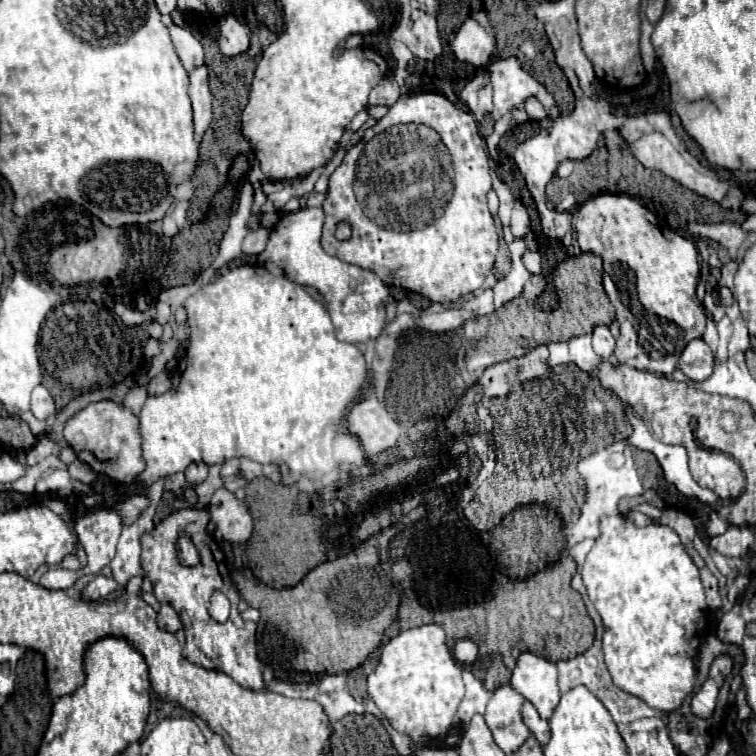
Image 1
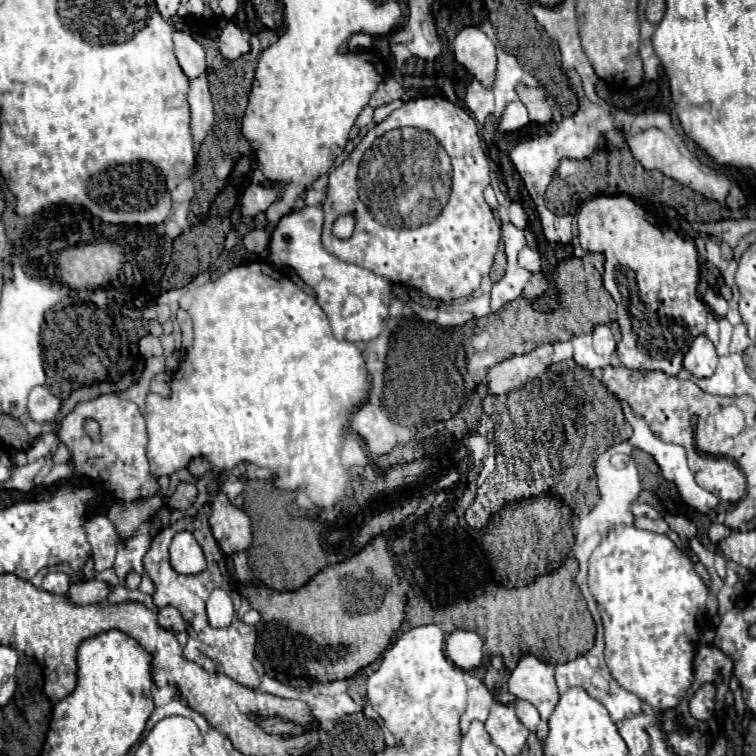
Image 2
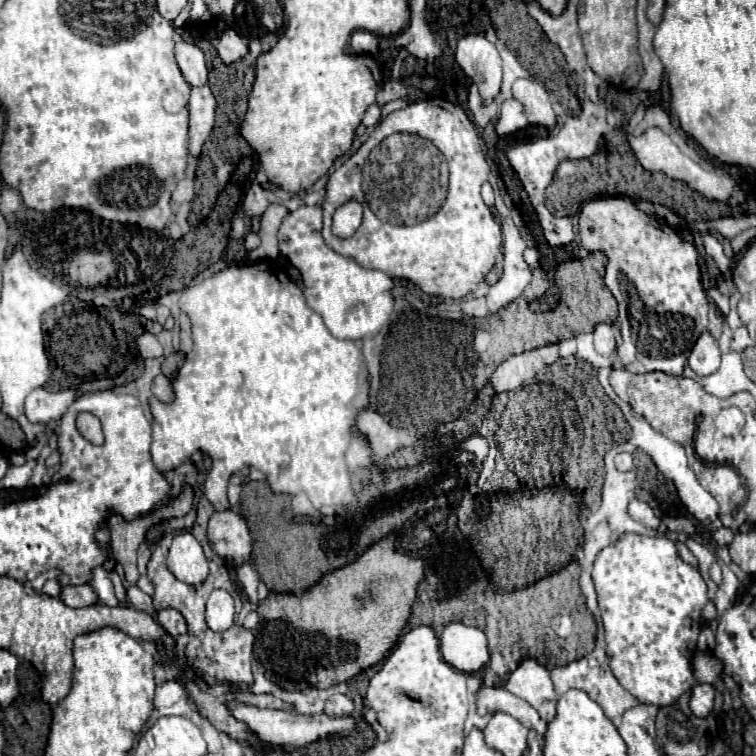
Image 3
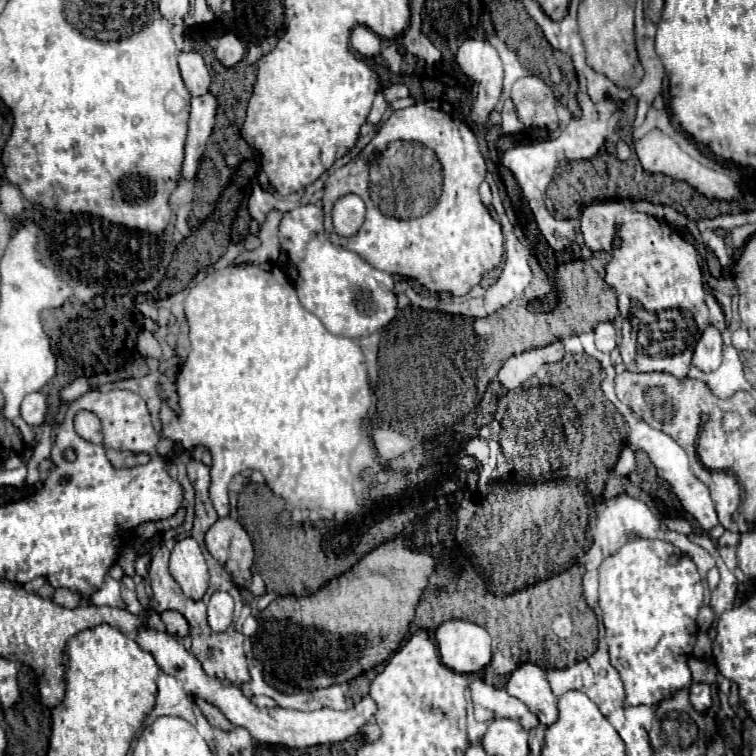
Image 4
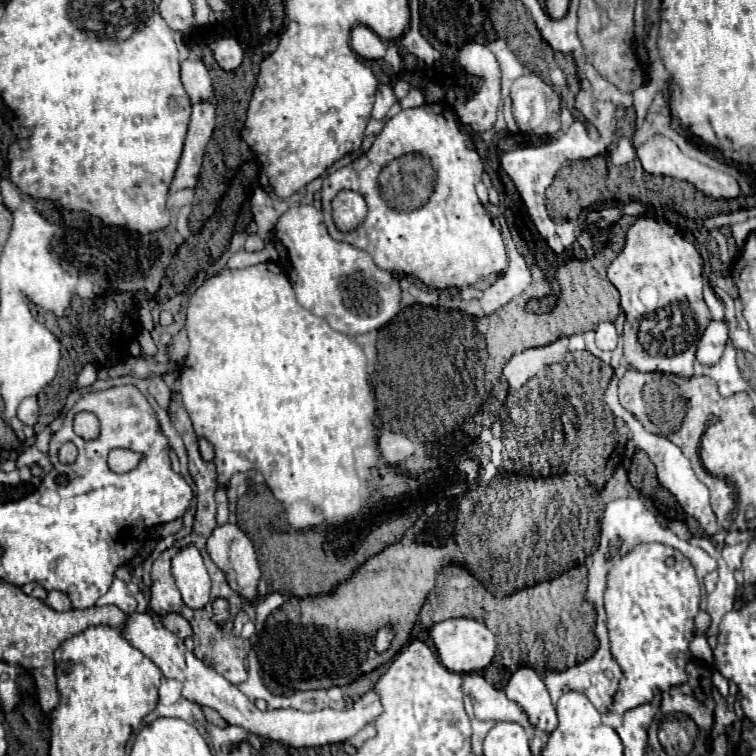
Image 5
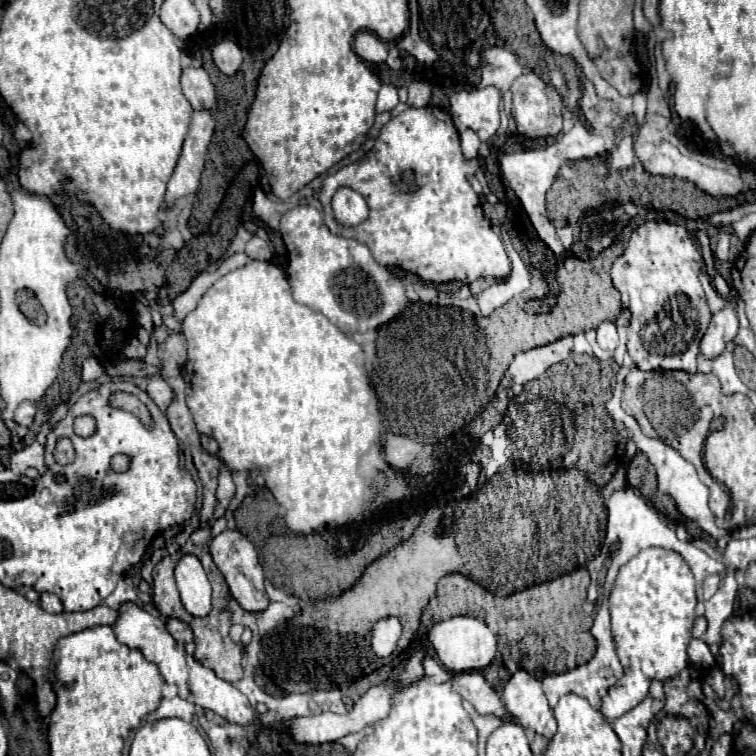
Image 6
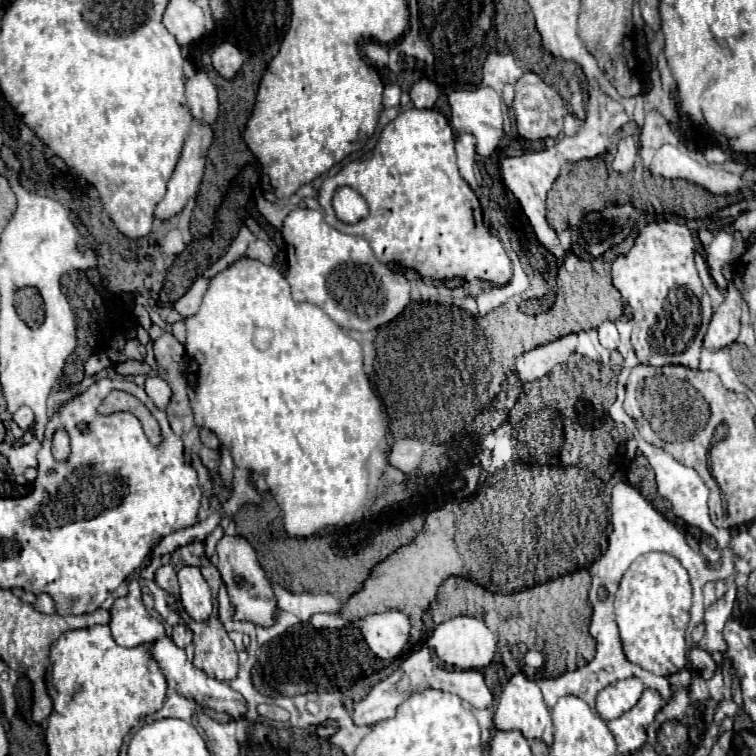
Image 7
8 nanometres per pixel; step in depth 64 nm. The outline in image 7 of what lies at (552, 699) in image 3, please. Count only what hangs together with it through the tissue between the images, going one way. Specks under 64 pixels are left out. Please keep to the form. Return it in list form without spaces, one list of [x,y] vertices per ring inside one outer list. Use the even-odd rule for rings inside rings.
[[[522,672],[512,676],[510,682],[506,684],[506,688],[502,690],[502,696],[498,700],[498,708],[496,708],[496,714],[494,714],[494,724],[496,724],[496,730],[502,730],[502,732],[512,732],[512,730],[518,730],[524,734],[526,740],[544,740],[548,746],[552,744],[552,734],[554,734],[554,728],[552,728],[552,718],[550,718],[550,712],[544,704],[544,698],[542,698],[542,692],[538,688],[538,684],[530,678],[526,678]]]

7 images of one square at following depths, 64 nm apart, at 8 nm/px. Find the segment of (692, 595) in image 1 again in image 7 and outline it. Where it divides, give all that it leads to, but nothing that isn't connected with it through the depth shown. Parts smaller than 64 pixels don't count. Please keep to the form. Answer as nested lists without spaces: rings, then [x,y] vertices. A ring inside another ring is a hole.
[[[650,552],[640,556],[624,574],[616,594],[616,622],[628,660],[654,674],[674,674],[686,666],[684,630],[692,602],[688,574],[668,554]],[[638,678],[618,680],[616,684],[606,686],[596,696],[596,712],[598,712],[598,716],[604,722],[610,722],[610,720],[622,716],[624,712],[628,712],[628,708],[632,708],[636,704],[642,690],[644,690],[644,684]]]

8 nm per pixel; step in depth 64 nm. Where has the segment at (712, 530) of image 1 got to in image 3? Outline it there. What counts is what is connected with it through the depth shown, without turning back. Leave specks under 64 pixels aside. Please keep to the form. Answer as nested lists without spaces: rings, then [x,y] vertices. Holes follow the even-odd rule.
[[[721,527],[711,533],[711,538],[717,543],[717,546],[728,547],[728,544],[732,542],[732,538],[734,538],[734,533],[728,528]]]

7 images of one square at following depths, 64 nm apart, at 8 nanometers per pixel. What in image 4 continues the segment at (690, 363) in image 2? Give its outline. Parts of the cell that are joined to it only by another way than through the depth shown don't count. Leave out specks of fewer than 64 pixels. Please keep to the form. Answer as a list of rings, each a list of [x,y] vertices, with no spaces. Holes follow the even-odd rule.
[[[708,326],[704,336],[696,344],[692,362],[702,372],[710,372],[720,366],[720,358],[722,358],[722,332],[716,326]]]

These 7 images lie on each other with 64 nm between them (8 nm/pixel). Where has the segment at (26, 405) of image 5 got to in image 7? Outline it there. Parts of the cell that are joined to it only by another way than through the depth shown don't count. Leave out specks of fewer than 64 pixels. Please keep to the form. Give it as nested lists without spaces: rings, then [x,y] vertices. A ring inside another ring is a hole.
[[[18,408],[16,412],[14,412],[14,418],[12,418],[24,432],[28,432],[30,430],[30,426],[32,426],[32,422],[34,422],[34,416],[32,416],[32,410],[30,408]]]

